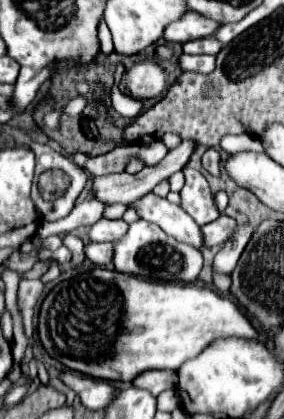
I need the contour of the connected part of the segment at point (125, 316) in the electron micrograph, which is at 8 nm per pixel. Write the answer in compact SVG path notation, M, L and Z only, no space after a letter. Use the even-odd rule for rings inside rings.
M100 266L58 282L58 286L42 302L38 334L44 350L70 370L112 382L132 382L144 370L178 370L188 358L194 358L200 350L210 346L210 342L220 338L258 338L258 330L252 326L244 310L234 300L212 288L184 282L148 282L140 276Z

